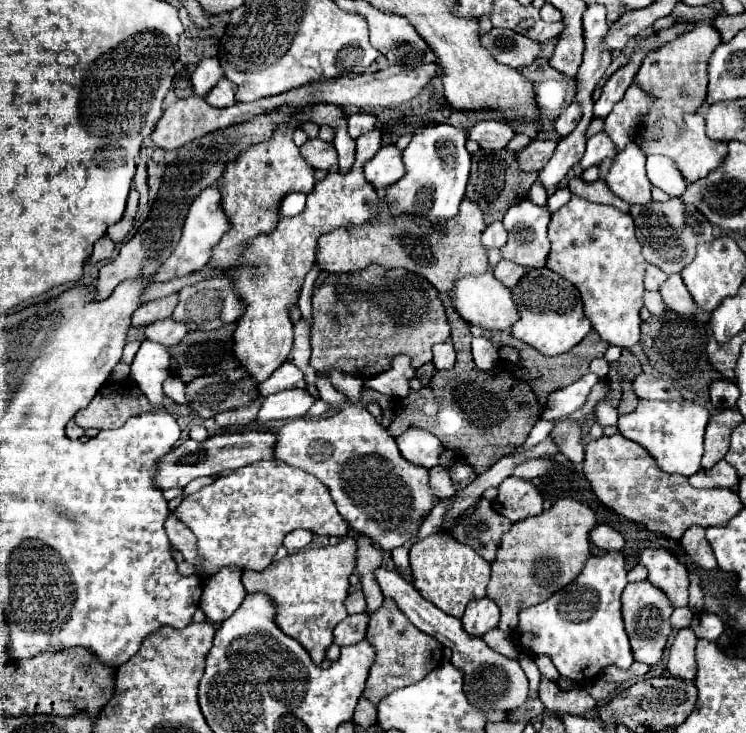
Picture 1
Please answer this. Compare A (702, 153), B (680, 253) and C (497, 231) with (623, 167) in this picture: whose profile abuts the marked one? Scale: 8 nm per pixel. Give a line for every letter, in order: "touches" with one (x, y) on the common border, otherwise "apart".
A: touches (639, 148)
B: touches (641, 204)
C: apart

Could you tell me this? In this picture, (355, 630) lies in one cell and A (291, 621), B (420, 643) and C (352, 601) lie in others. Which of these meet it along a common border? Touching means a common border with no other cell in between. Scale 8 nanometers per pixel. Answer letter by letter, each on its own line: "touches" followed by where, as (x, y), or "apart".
A: touches (336, 626)
B: touches (367, 626)
C: touches (357, 613)

